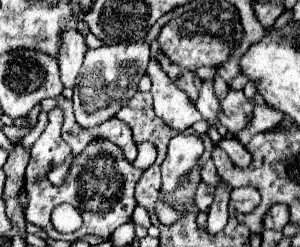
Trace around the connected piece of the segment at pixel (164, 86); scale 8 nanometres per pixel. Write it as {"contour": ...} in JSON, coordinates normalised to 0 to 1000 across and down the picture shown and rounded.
{"contour":[[[503,243],[497,251],[497,267],[490,267],[490,283],[483,283],[483,300],[503,316],[503,389],[510,389],[510,429],[517,429],[517,462],[530,470],[530,478],[543,478],[570,518],[583,518],[583,526],[597,526],[597,534],[610,534],[610,526],[630,526],[637,518],[637,502],[650,502],[663,490],[687,490],[697,510],[703,502],[657,453],[657,437],[650,437],[650,421],[643,413],[630,413],[623,405],[623,381],[610,372],[610,364],[597,364],[597,356],[583,356],[583,340],[570,340],[570,324],[557,324],[557,300],[550,291],[537,291],[537,275],[530,275],[530,259],[517,259],[517,243]]]}

